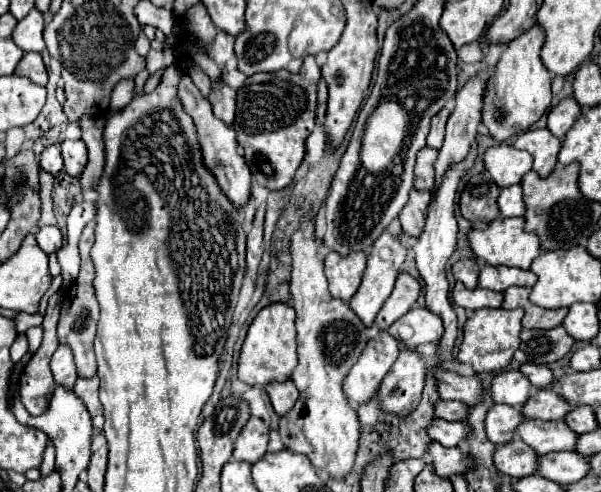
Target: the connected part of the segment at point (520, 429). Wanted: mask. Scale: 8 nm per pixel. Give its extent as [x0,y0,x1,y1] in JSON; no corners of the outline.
[515,420,577,454]

